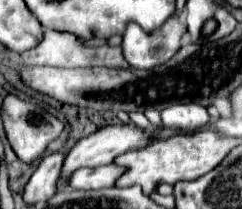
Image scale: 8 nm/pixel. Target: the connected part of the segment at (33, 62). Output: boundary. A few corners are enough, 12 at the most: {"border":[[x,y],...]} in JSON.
{"border":[[44,30],[22,54],[26,66],[124,68],[120,46],[80,46]]}

